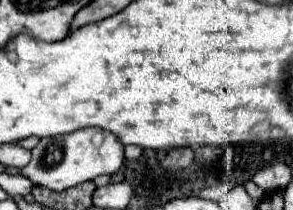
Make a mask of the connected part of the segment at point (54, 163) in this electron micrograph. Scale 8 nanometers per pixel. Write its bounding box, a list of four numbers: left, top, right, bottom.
[19,128,123,192]

